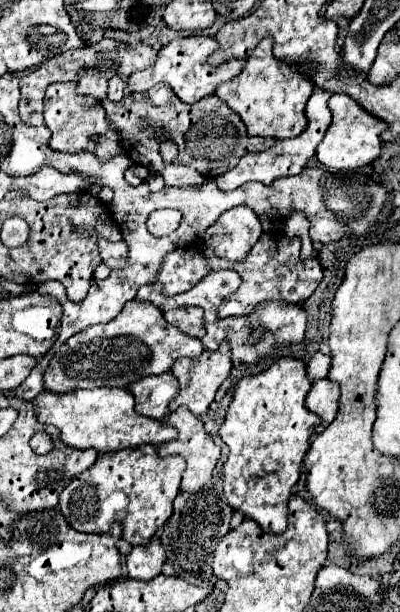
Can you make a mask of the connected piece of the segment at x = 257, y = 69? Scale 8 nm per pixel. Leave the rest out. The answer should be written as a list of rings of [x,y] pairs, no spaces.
[[[270,35],[264,37],[258,43],[258,47],[252,51],[252,55],[246,59],[242,73],[232,81],[222,83],[216,95],[232,111],[240,115],[250,135],[288,139],[288,137],[300,135],[308,125],[308,119],[304,115],[304,105],[314,85],[310,79],[306,79],[304,73],[300,73],[294,67],[294,63],[274,57],[272,47],[274,47],[274,39]]]

